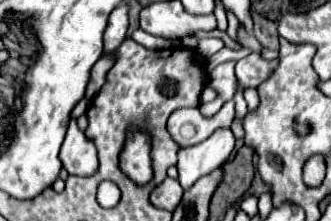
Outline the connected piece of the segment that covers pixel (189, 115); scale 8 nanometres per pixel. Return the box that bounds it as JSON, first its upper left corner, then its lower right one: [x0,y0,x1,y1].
[168,100,234,146]

